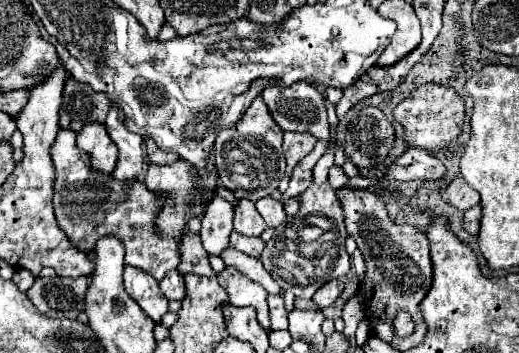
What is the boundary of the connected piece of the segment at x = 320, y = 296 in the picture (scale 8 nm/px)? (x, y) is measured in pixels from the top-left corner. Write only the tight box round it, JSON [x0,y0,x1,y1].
[312,279,344,309]

